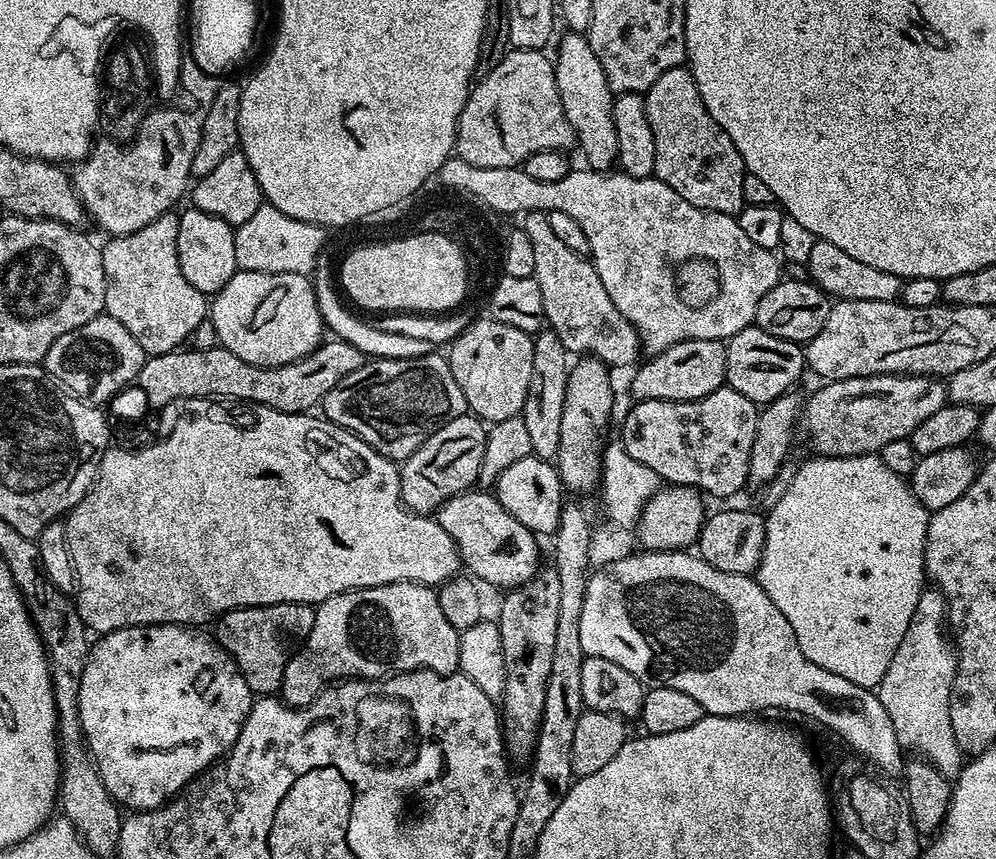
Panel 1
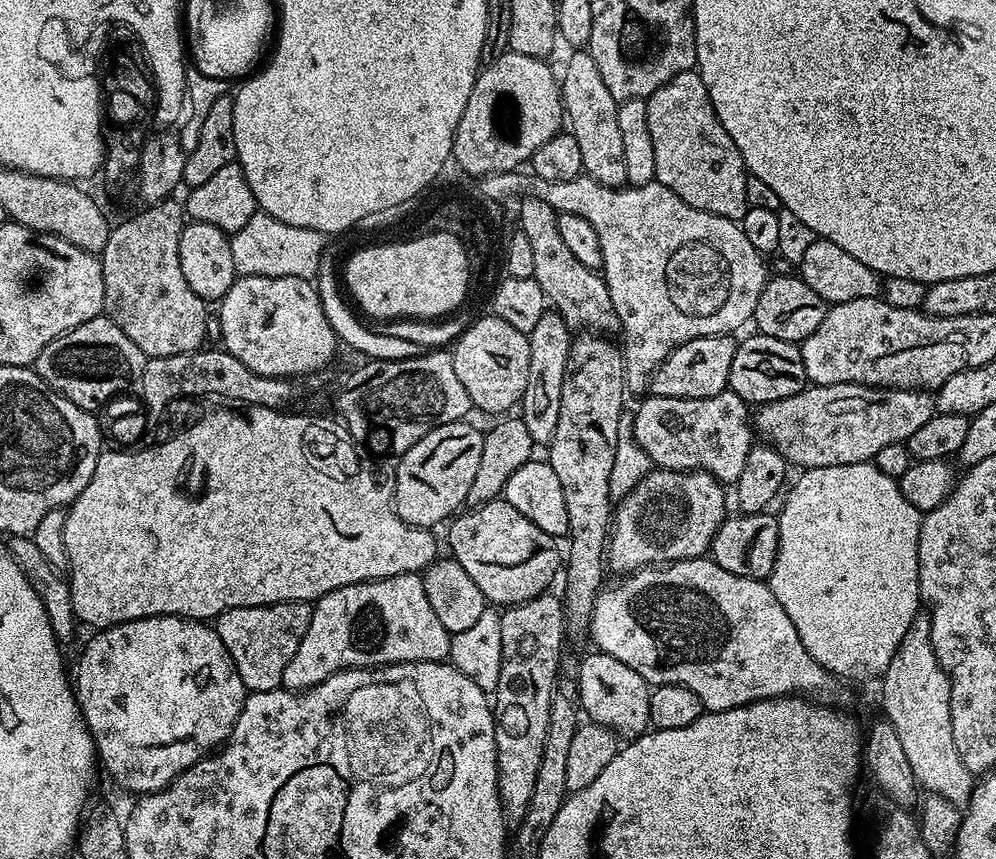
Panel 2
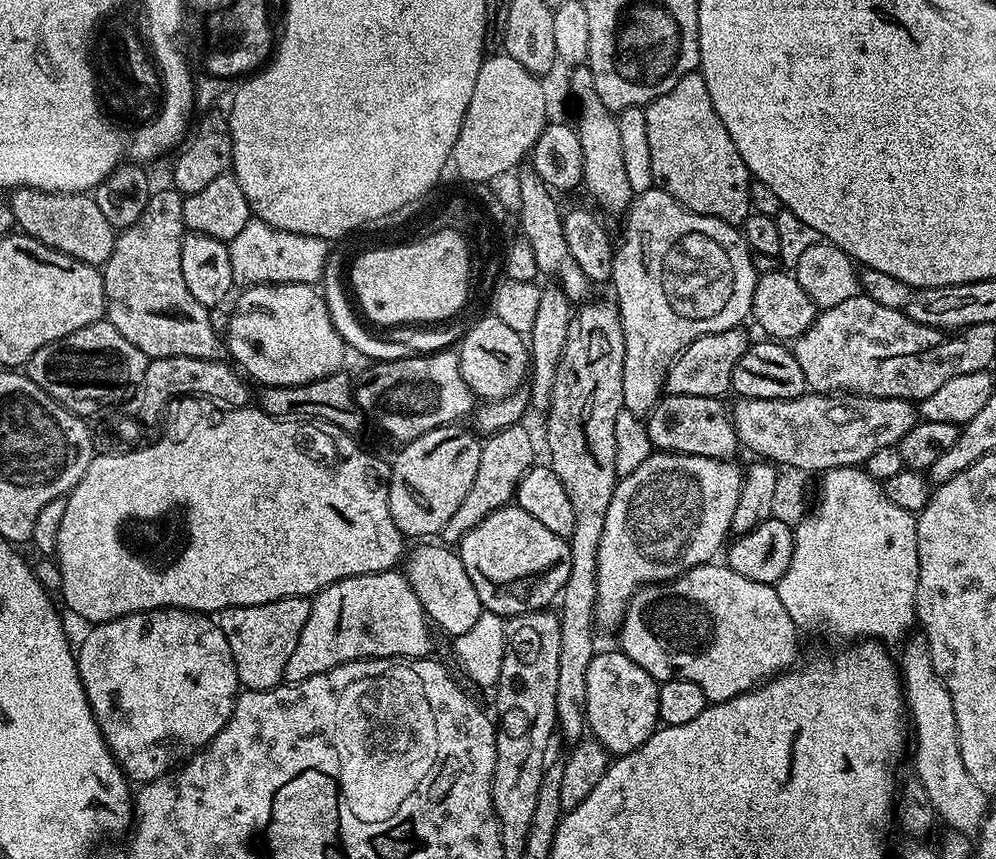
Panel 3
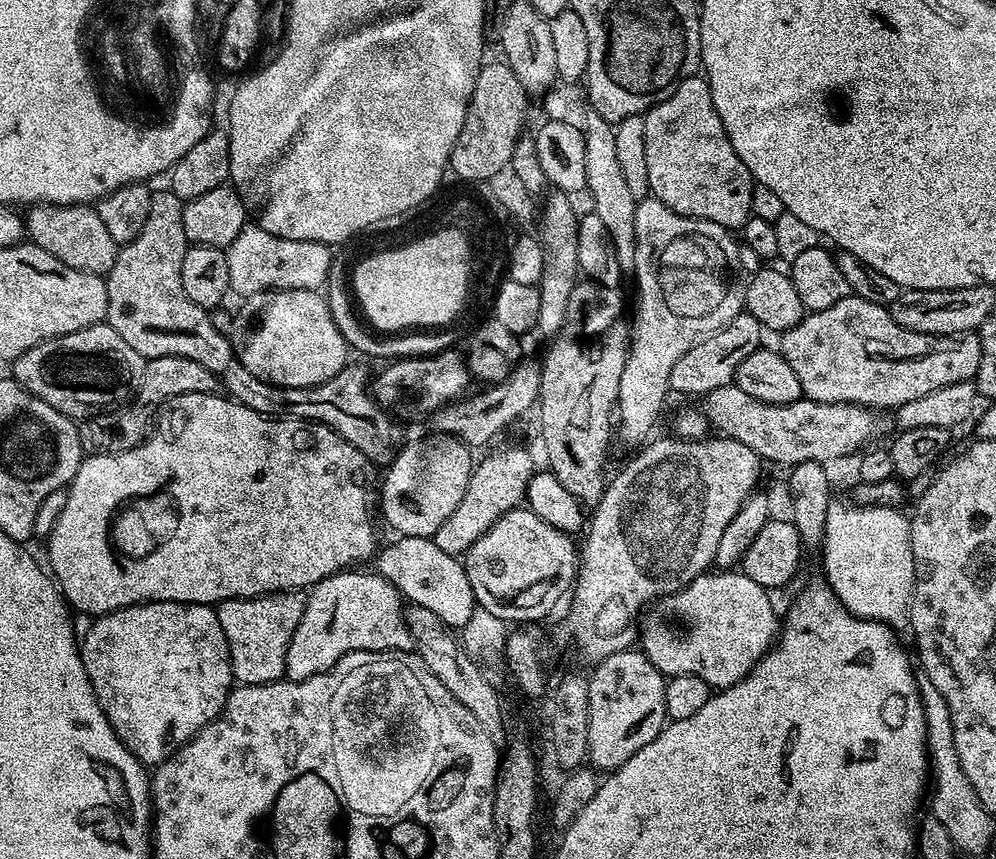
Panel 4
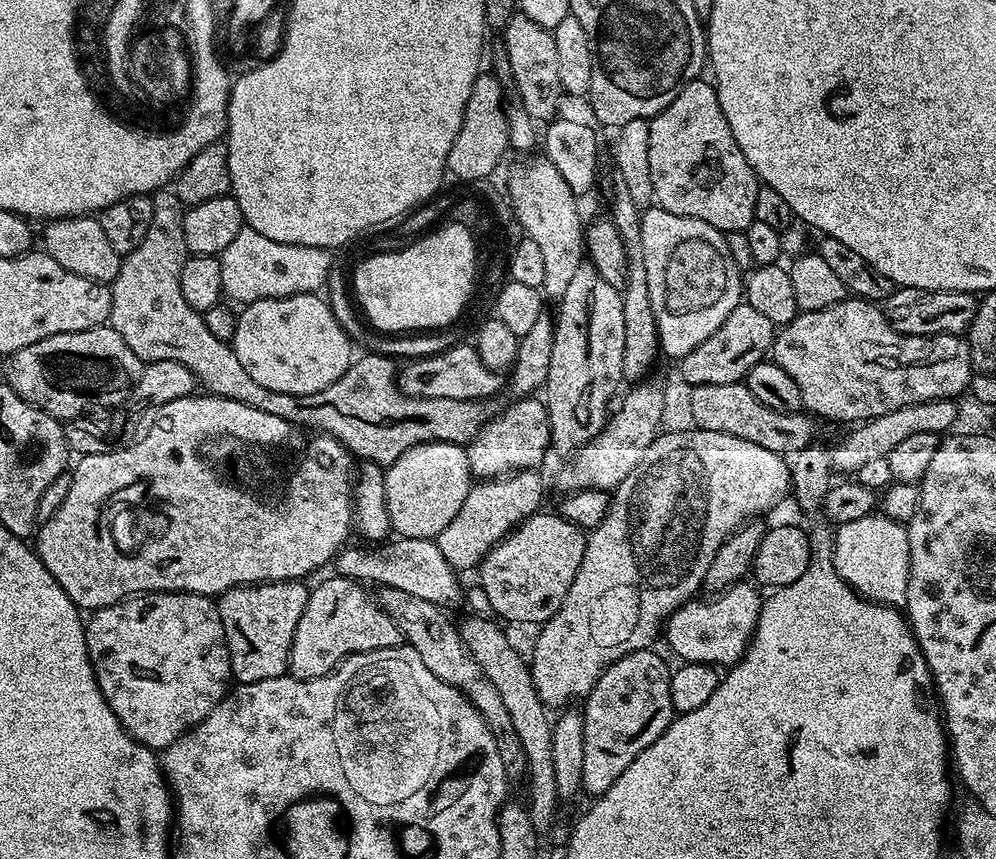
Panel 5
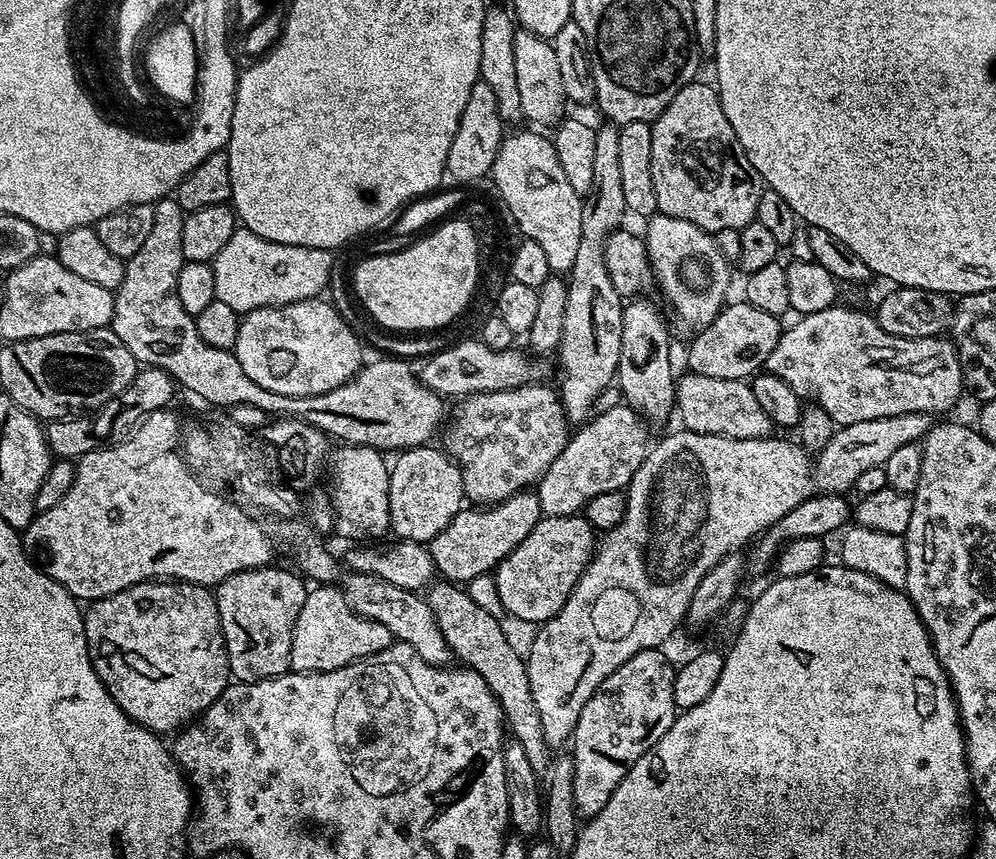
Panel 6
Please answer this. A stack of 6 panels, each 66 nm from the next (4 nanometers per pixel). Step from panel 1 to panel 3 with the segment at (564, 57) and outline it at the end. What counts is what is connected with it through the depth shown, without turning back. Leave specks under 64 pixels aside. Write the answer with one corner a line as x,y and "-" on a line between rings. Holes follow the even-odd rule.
576,66
571,69
572,77
568,80
568,88
576,99
576,120
574,127
582,142
582,174
583,187
588,188
593,198
608,212
627,213
632,207
634,194
630,190
630,181
626,175
626,166
622,159
622,145
618,135
616,116
606,102
598,96
594,88
594,74
586,66

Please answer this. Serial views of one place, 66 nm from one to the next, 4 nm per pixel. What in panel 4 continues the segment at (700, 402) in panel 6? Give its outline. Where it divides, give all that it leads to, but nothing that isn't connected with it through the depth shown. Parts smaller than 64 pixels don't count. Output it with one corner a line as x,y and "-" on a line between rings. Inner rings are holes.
735,383
722,386
703,397
702,411
709,425
720,431
717,433
721,437
750,446
761,461
768,463
769,460
772,464
785,466
811,460
827,465
828,460
855,457
861,449
875,441
872,439
880,428
880,420
876,417
879,415
871,408
855,404
819,404
807,398
796,400
793,404
767,404
758,398
750,398
750,394
744,393

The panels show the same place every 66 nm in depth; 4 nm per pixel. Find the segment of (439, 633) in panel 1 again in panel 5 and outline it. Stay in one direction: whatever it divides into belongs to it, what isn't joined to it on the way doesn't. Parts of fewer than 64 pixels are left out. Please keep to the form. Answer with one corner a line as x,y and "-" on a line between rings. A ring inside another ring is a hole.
332,576
321,582
317,588
313,587
308,593
306,610
302,610
302,618
298,618
298,630
294,630
294,642
288,655
288,672
300,680
309,680
325,676
336,669
336,665
343,664
349,656
357,656
360,652
373,652
387,648
401,647
402,637
398,626
380,609
379,603
364,593
365,585
348,576

